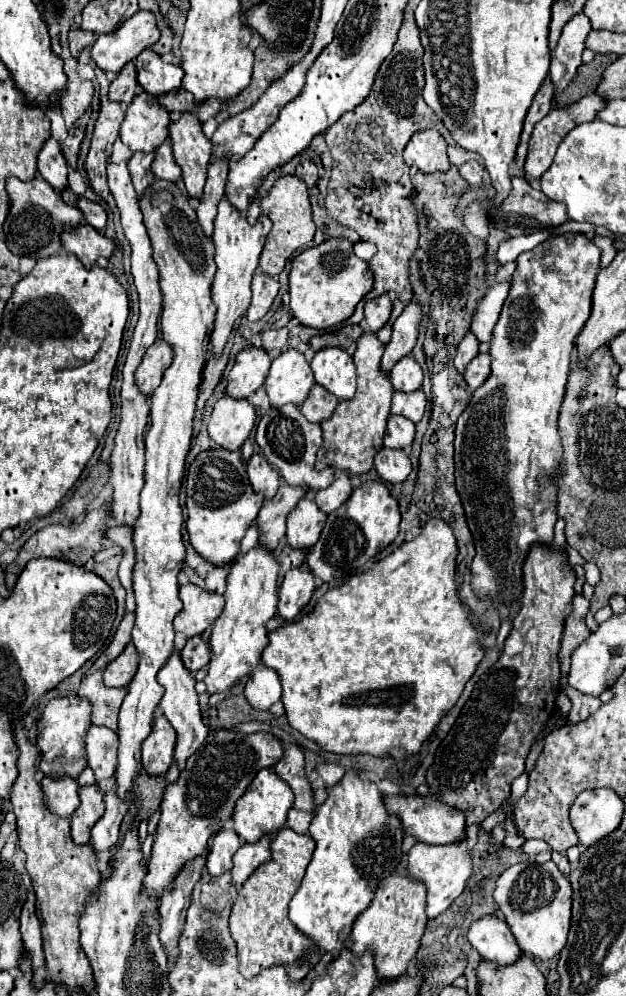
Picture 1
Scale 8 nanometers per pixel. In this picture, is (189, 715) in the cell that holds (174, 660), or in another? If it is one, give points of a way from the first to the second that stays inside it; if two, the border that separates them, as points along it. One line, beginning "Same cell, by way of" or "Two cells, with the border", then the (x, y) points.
Same cell, by way of (188, 714)

